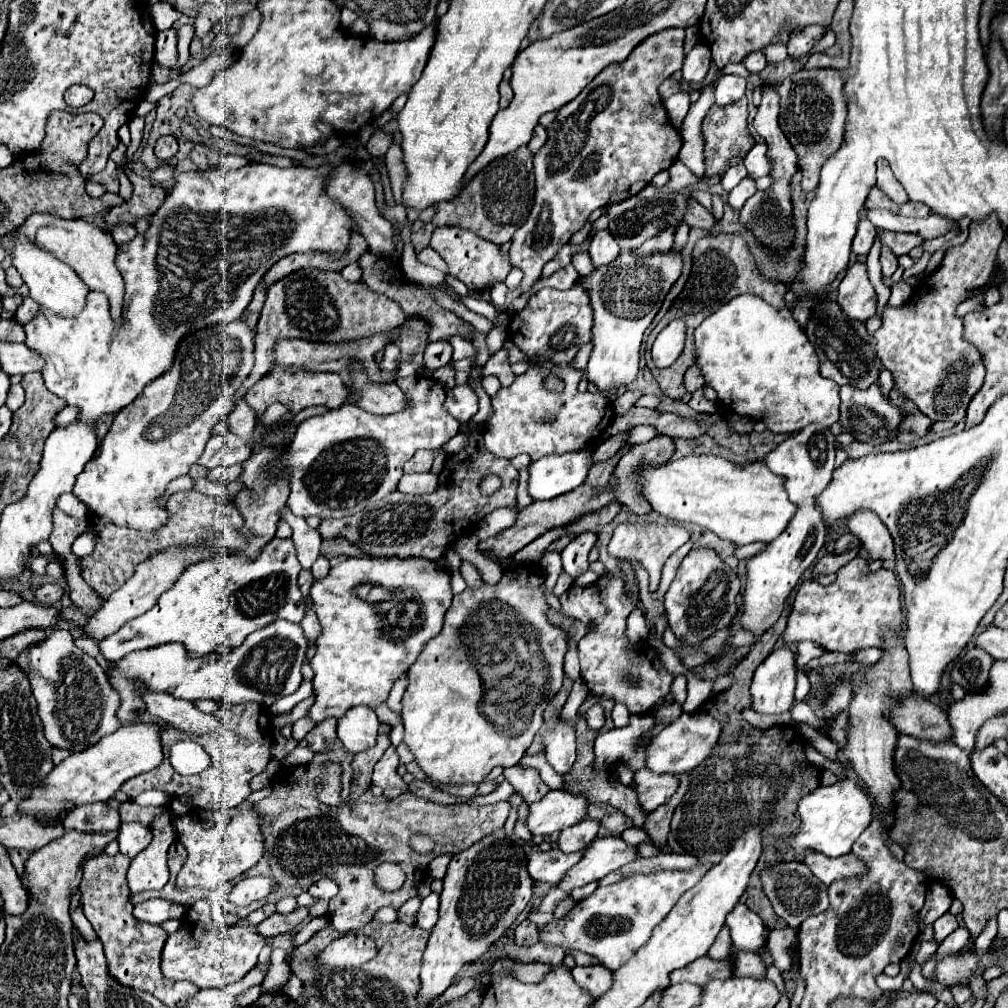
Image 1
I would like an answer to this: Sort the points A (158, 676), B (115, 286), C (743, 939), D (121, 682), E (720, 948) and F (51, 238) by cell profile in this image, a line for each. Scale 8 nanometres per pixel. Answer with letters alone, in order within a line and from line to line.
A D
B F
C
E

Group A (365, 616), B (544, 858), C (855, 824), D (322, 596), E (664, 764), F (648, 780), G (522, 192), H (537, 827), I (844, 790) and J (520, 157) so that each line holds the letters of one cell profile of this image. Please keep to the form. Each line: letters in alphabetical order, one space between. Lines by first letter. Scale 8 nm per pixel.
A D
B
C I
E
F
G J
H

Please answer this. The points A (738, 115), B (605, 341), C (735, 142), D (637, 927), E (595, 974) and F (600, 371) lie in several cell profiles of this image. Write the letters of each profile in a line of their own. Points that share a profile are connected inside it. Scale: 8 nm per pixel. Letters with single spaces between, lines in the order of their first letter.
A C
B F
D
E

